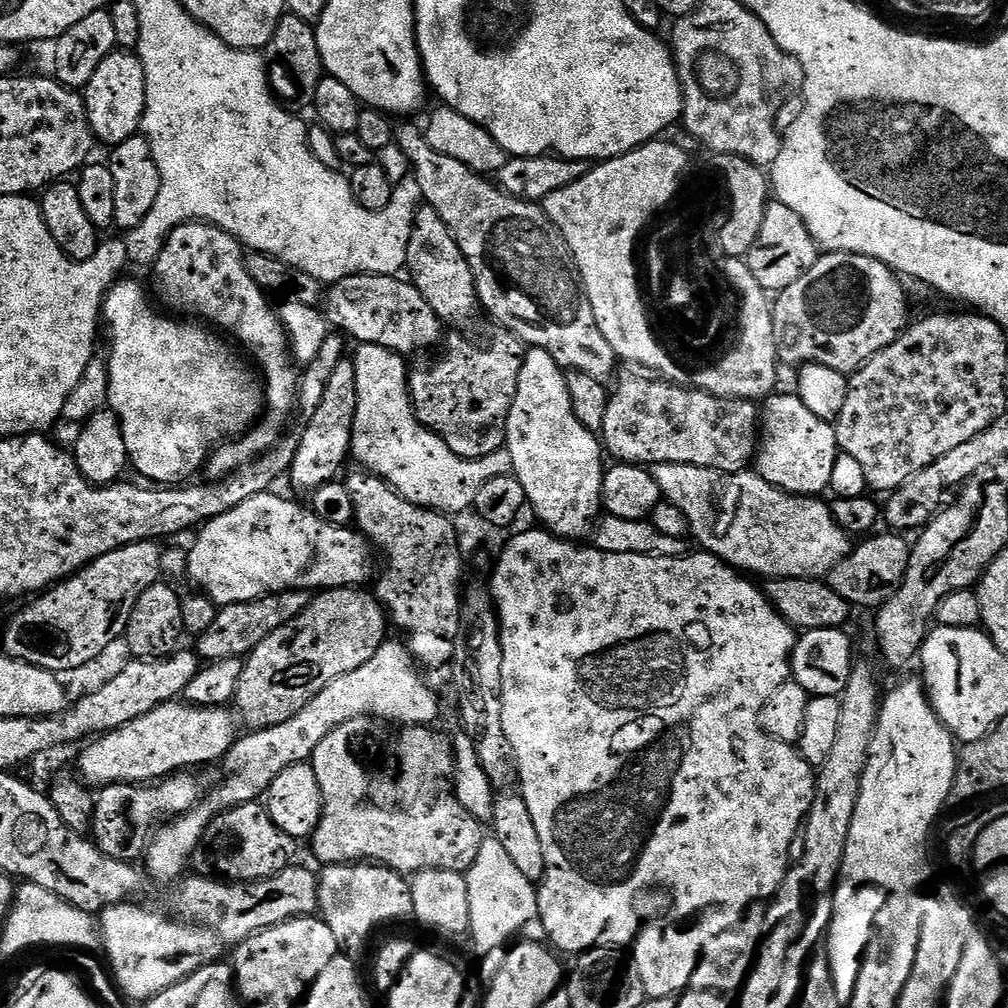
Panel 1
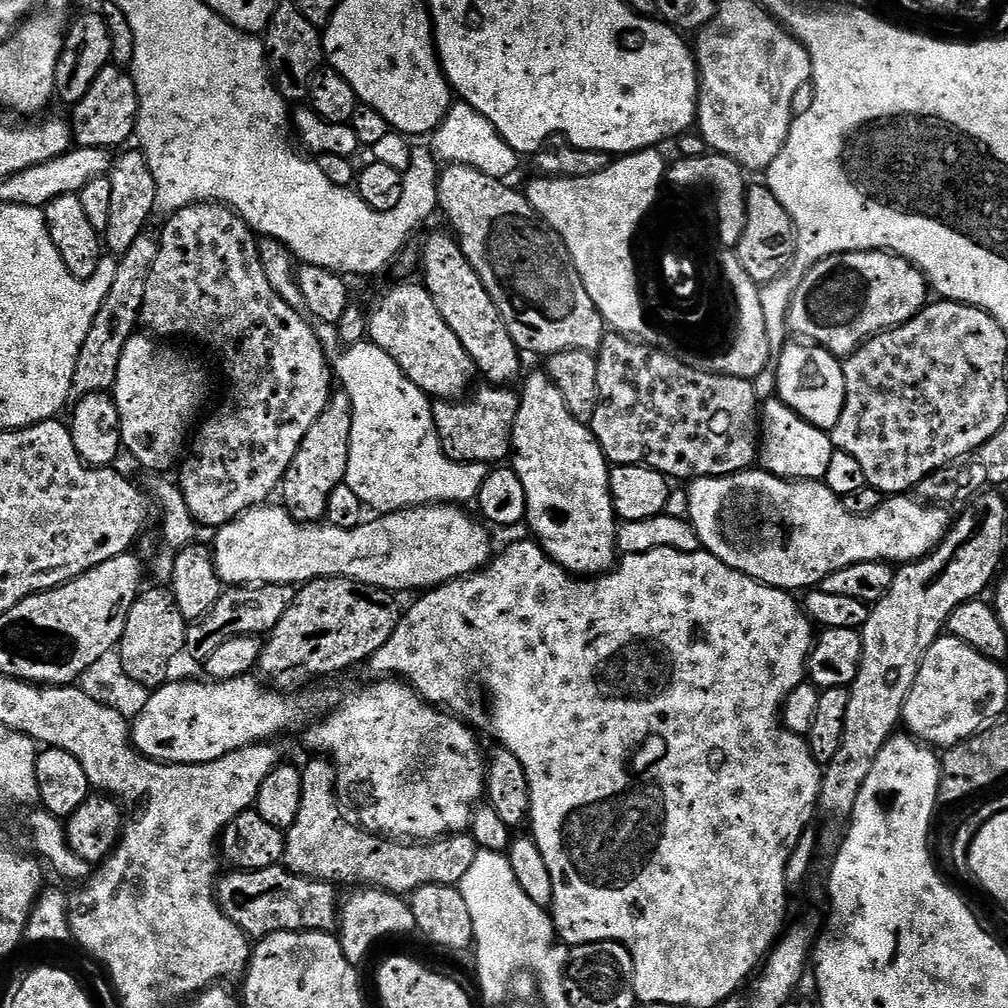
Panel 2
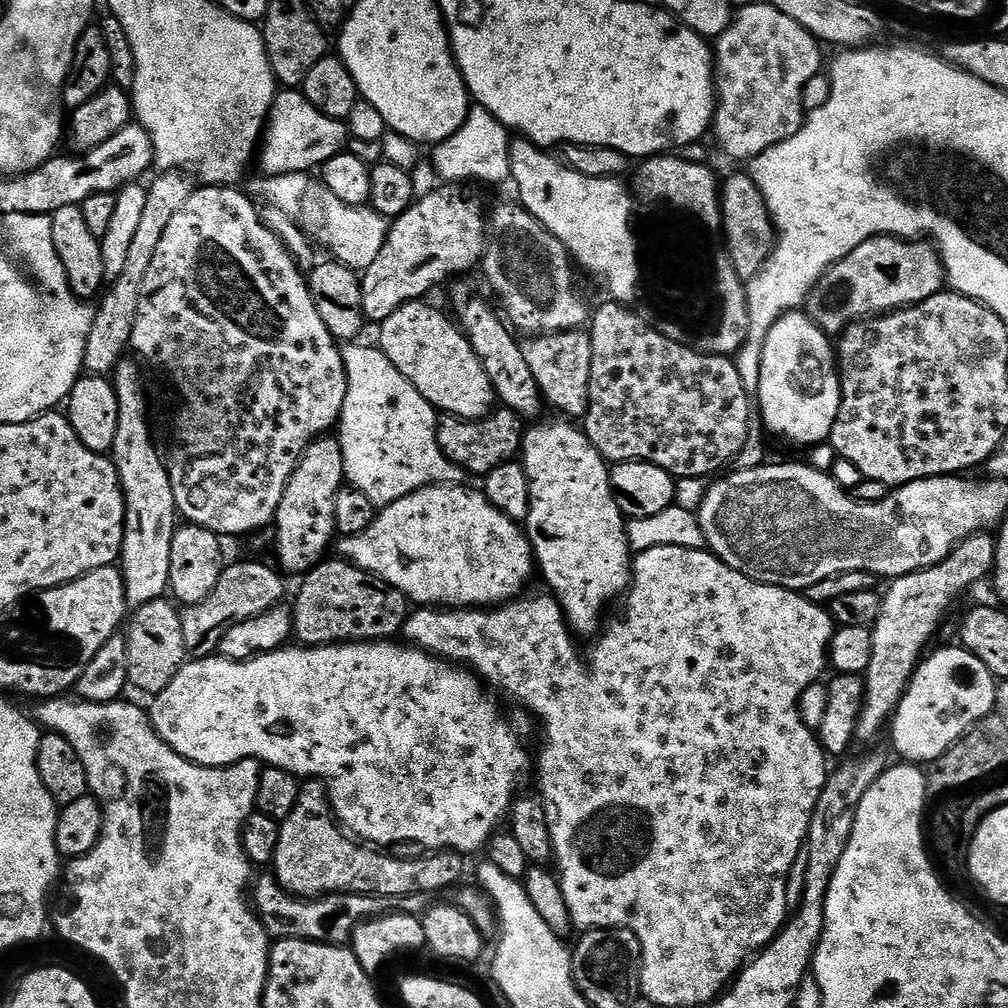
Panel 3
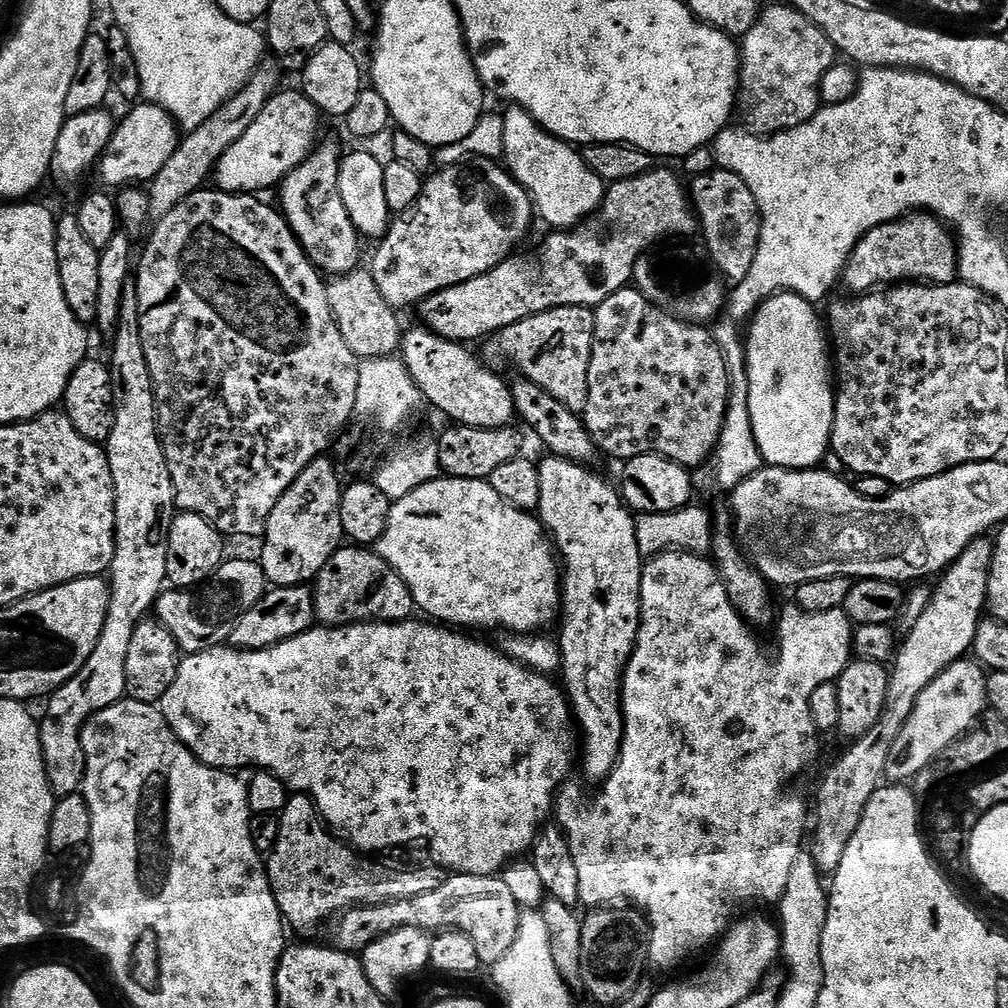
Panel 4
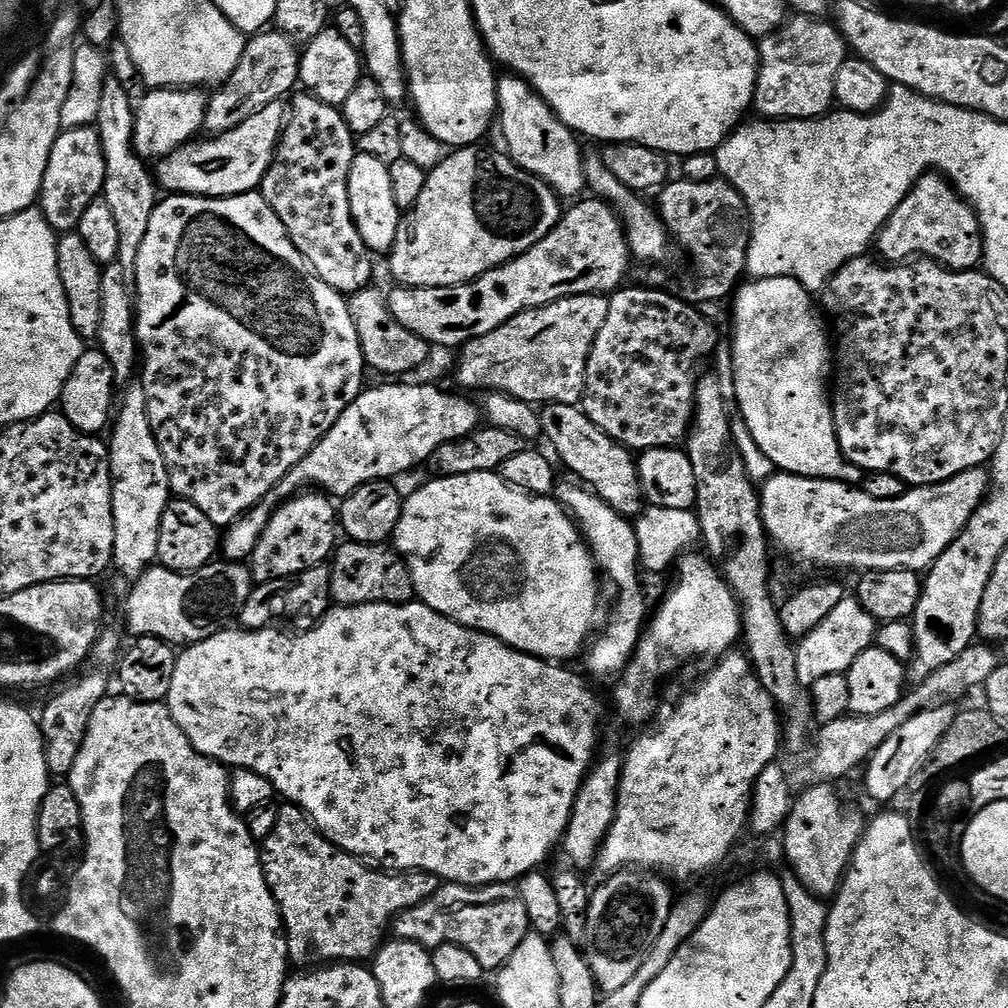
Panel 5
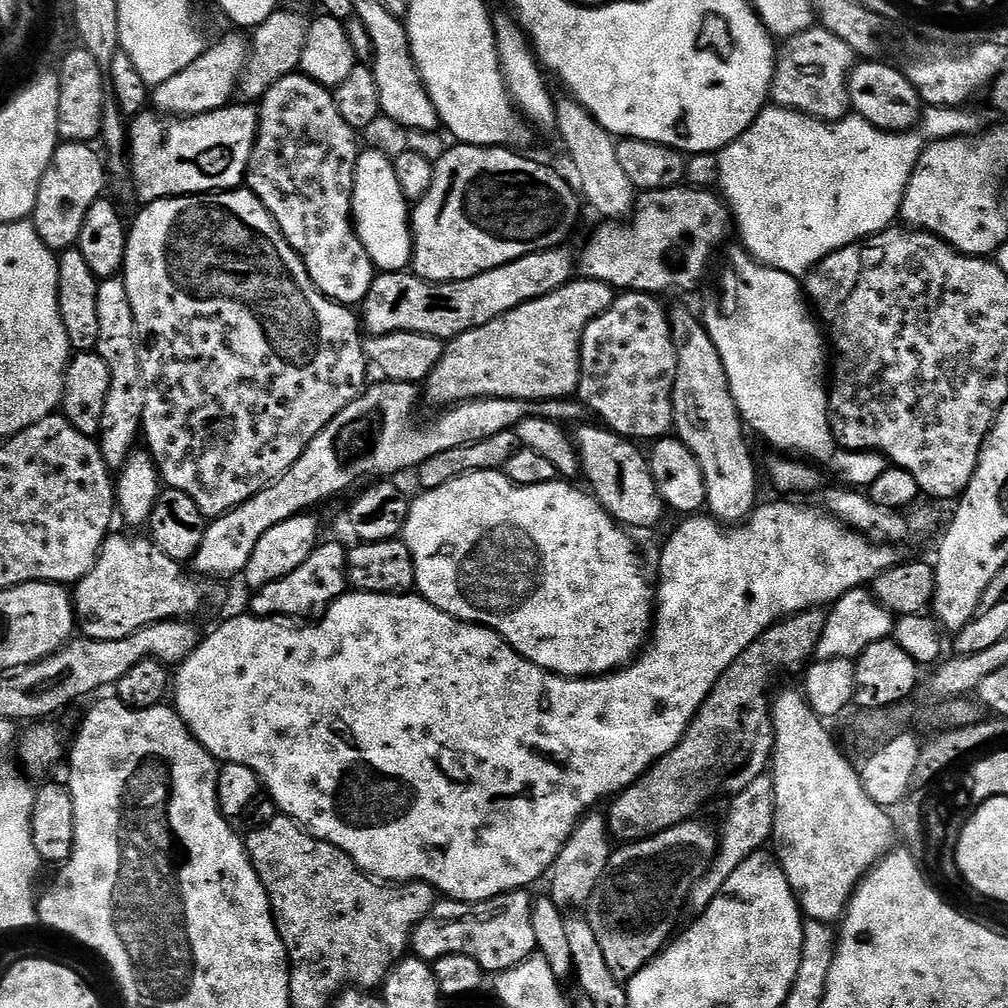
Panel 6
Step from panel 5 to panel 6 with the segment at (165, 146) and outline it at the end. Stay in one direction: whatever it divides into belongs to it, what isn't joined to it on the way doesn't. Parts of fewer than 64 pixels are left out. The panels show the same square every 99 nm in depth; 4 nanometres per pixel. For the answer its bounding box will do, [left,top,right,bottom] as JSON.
[150,30,250,118]

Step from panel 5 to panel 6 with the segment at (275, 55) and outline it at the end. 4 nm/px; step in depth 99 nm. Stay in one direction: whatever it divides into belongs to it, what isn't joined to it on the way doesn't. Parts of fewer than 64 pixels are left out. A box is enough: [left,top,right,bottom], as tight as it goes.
[238,10,309,102]

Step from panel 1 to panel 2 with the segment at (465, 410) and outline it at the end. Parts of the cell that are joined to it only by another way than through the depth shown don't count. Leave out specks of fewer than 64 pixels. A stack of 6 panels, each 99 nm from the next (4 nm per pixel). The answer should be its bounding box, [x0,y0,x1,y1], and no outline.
[430,386,519,466]

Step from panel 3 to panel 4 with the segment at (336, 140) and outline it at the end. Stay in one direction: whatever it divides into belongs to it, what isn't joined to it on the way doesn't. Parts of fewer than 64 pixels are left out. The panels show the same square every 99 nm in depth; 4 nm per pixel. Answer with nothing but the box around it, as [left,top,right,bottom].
[214,90,322,194]

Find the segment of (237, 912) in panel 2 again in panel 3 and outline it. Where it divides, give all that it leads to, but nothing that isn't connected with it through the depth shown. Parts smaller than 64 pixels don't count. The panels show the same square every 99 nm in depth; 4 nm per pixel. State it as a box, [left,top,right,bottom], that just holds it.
[247,875,430,945]

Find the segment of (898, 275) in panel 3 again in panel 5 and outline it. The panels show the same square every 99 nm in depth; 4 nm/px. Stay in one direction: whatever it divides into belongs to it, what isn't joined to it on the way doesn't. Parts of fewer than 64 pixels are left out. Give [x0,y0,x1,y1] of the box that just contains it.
[874,170,984,272]

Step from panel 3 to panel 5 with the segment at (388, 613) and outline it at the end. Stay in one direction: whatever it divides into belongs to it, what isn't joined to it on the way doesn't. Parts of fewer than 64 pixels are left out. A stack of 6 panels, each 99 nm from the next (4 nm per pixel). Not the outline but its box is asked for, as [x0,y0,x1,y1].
[330,542,416,608]

